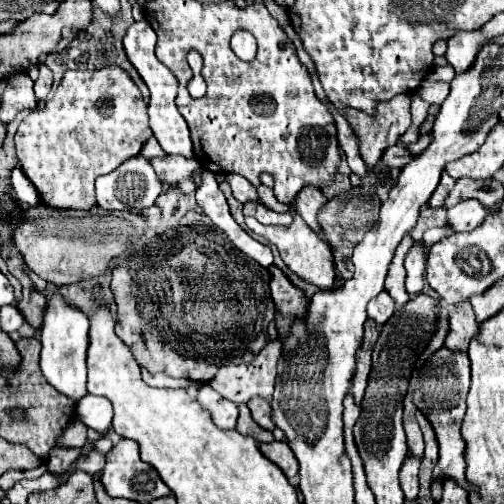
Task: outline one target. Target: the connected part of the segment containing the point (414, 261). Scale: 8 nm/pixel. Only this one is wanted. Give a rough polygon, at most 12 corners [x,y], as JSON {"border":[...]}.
{"border":[[419,239],[405,257],[407,293],[423,291],[427,249]]}

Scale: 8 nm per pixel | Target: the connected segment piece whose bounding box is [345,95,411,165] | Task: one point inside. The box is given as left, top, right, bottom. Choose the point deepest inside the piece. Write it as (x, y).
(376, 132)

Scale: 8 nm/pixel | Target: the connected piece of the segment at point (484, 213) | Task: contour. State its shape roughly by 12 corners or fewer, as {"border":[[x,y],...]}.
{"border":[[465,199],[449,209],[449,225],[461,231],[477,229],[499,207],[483,207]]}

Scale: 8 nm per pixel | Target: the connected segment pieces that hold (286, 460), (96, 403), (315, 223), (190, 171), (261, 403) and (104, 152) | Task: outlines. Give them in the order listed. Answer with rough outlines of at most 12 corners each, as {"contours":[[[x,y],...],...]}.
{"contours":[[[261,443],[259,449],[289,479],[299,465],[287,443]],[[85,395],[77,417],[101,433],[113,419],[111,401]],[[307,187],[295,199],[297,213],[319,235],[319,211],[327,197]],[[167,155],[151,159],[161,183],[193,193],[201,163]],[[255,397],[247,403],[261,427],[275,429],[269,401]],[[119,65],[65,71],[15,133],[57,209],[139,155],[147,103]]]}

